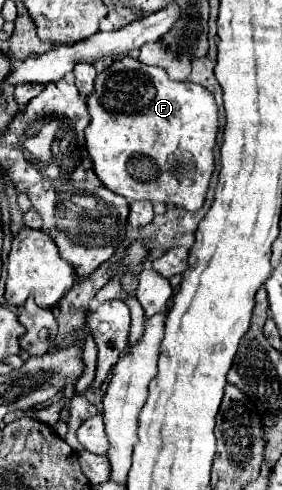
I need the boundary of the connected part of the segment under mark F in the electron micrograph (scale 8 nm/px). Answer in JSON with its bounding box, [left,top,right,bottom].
[85,57,219,211]

